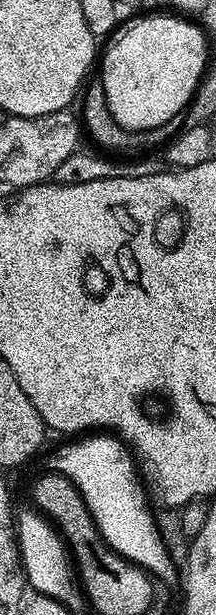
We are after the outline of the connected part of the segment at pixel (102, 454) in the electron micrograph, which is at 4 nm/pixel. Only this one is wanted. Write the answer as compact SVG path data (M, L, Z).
M85 436L82 437L85 438L82 442L73 442L70 446L63 447L54 456L52 469L73 481L95 520L98 532L105 537L106 544L112 550L129 559L133 565L141 567L154 579L170 588L176 587L179 568L173 563L163 544L154 511L149 511L150 499L143 489L134 455L127 449L124 441L116 437L93 437L97 436Z

